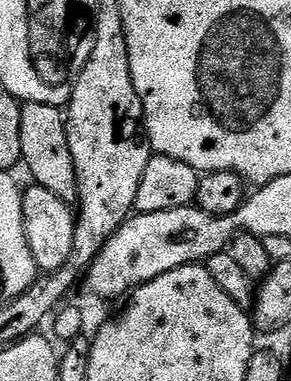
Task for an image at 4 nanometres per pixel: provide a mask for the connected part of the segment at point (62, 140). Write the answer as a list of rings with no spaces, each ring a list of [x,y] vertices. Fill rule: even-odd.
[[[29,101],[20,105],[20,156],[31,180],[46,187],[58,199],[72,203],[77,200],[75,167],[67,145],[65,114],[55,105]]]

